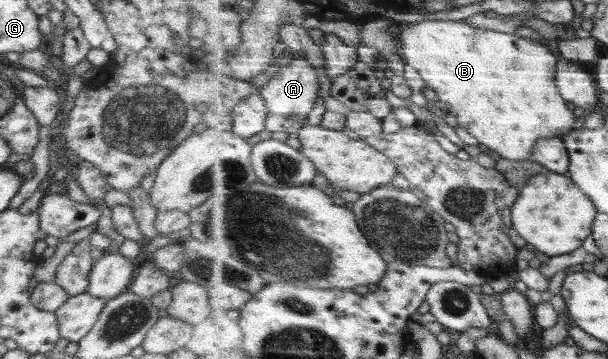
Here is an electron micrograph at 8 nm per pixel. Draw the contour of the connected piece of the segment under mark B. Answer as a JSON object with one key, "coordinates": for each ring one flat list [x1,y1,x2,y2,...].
{"coordinates":[[424,20,418,23,411,23,401,26,400,53,406,64,414,67,421,75,422,79,437,94,441,102,449,107,449,112,457,118,459,126,464,127,471,135,478,139,480,143,486,145,491,151,495,151,503,158,511,160,529,160,534,156,534,149,537,142,545,138,559,137,560,134,566,135,567,130,575,130,580,127,582,118,576,118,575,112,569,110,567,100,557,88,557,64,559,64,560,55,555,47,547,42,539,40,529,40,516,33,507,33,498,30,489,30,483,27,475,27,467,21,455,20]]}

